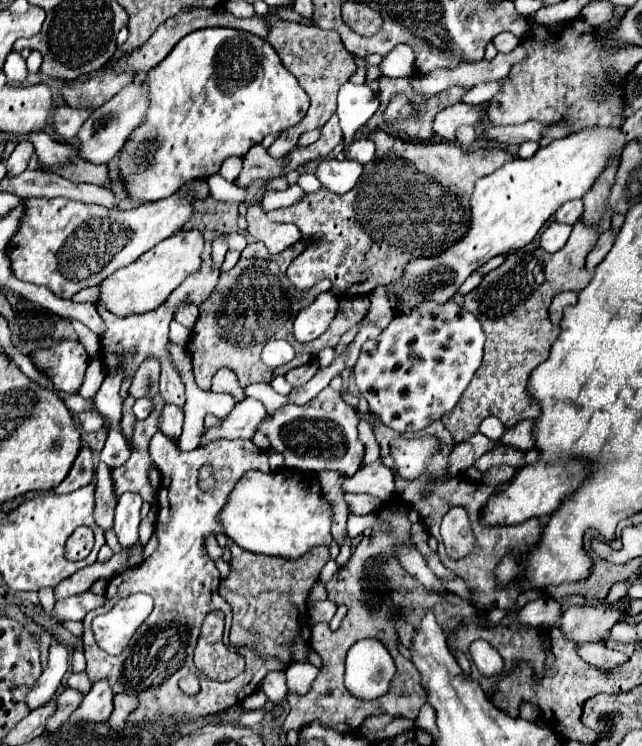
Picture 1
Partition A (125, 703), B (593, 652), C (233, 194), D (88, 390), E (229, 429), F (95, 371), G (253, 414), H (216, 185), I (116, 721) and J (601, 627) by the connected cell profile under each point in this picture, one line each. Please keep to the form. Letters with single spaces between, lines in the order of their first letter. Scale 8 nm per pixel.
A I
B
C H
D F
E G
J

